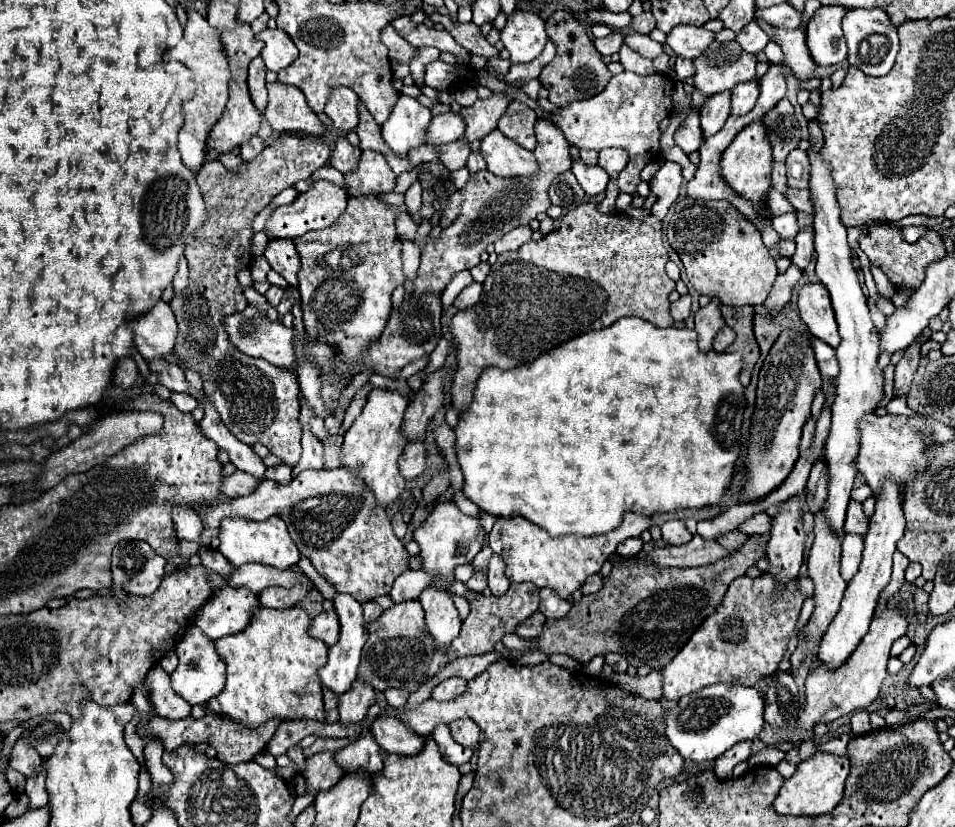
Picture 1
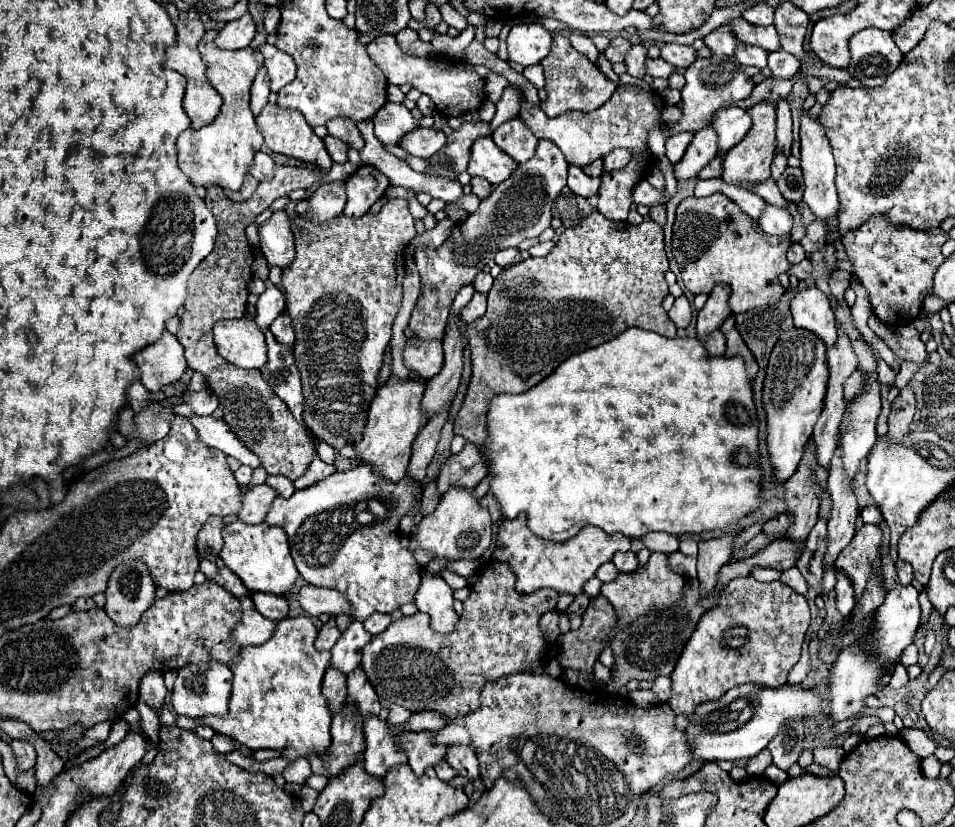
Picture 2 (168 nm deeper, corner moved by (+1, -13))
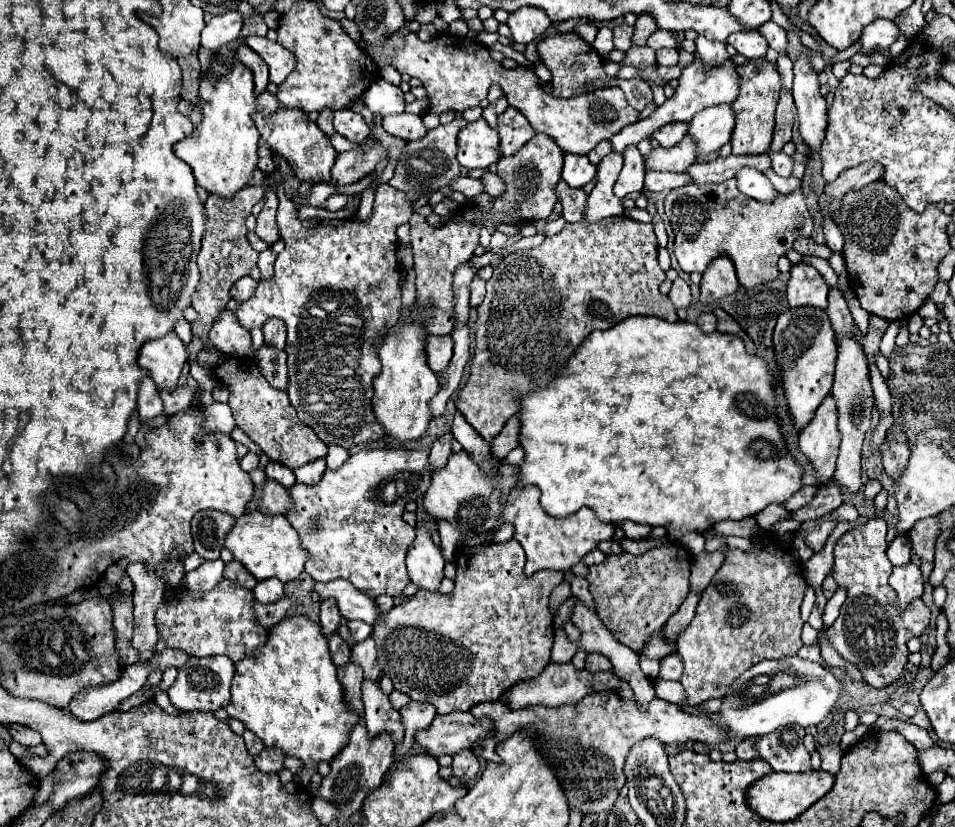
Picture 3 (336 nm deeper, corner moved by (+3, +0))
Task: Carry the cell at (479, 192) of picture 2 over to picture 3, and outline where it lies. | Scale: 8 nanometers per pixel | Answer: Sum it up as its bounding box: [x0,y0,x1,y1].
[482,172,504,196]

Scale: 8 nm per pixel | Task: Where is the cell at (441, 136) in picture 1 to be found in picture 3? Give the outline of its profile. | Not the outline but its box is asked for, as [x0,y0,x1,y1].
[382,112,428,142]

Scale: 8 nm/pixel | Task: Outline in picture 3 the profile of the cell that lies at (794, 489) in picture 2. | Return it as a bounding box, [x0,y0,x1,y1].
[798,396,840,484]

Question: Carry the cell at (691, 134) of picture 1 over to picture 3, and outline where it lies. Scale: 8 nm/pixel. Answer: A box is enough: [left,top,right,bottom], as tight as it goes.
[652,124,688,148]

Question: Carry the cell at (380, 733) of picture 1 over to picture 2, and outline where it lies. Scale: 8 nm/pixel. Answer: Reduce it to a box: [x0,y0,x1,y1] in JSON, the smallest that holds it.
[396,731,446,775]

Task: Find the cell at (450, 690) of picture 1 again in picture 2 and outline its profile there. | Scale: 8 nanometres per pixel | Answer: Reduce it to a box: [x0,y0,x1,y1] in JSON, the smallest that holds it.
[404,711,446,731]

